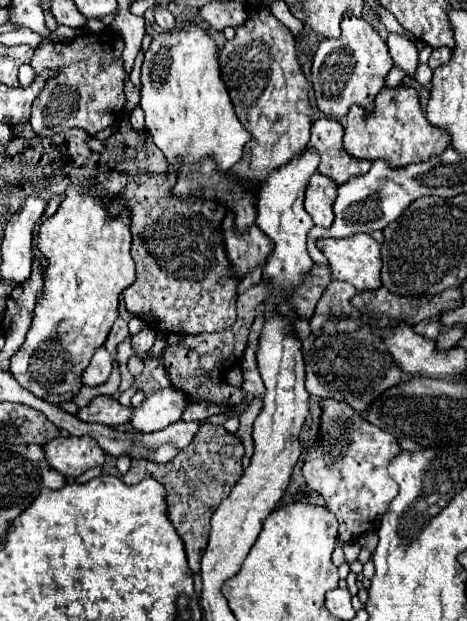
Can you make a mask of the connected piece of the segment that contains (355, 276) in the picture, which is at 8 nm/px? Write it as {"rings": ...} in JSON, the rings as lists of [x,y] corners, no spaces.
{"rings":[[[353,234],[349,238],[321,238],[317,240],[319,250],[327,256],[331,274],[335,280],[349,282],[361,290],[377,290],[381,286],[381,252],[379,242],[373,240],[369,234]]]}

